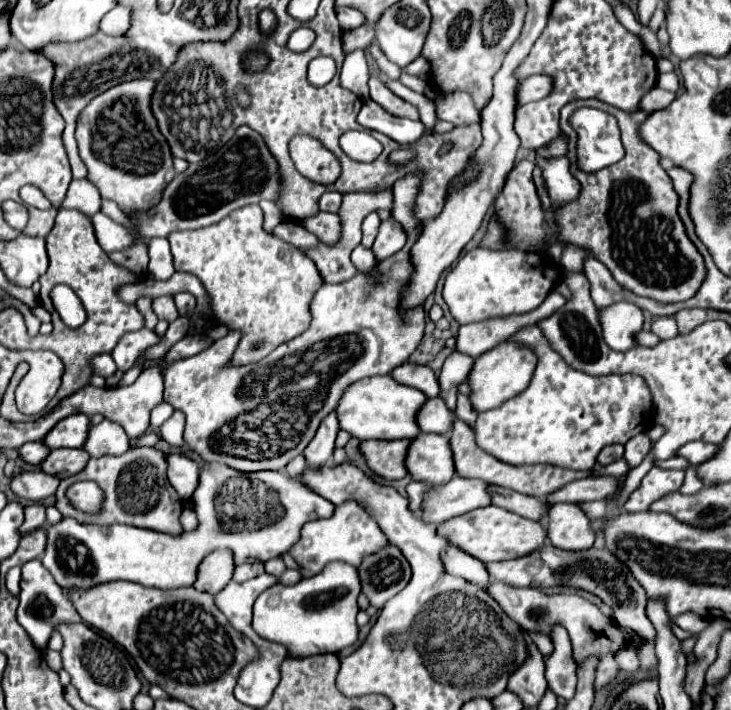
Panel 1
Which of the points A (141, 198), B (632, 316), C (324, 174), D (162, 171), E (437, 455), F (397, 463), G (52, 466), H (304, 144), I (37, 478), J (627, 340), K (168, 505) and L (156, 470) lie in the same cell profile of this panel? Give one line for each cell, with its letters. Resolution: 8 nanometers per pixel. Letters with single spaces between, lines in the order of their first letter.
A D
B J
C H
E
F
G
I
K L

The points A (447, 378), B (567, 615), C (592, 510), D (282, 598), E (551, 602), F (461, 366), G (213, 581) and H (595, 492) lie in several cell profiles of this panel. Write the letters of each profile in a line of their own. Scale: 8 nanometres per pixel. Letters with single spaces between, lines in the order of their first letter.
A F
B E
C
D
G
H

